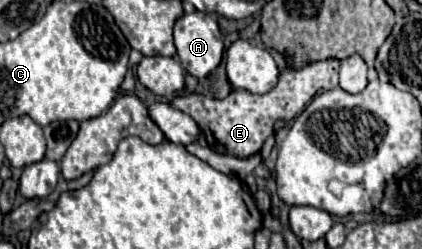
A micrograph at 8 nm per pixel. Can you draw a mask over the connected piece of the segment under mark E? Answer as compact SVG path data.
M328 58L324 62L310 62L302 68L294 68L290 62L286 62L286 68L278 76L278 84L266 92L264 96L252 94L246 90L232 90L226 98L206 98L202 94L178 94L170 100L172 108L178 108L182 112L188 112L198 124L204 136L214 136L214 142L224 148L230 156L236 158L248 158L262 150L268 136L274 134L274 124L278 120L284 120L290 124L298 114L304 112L308 102L314 98L318 90L332 90L338 86L338 68L340 60Z

